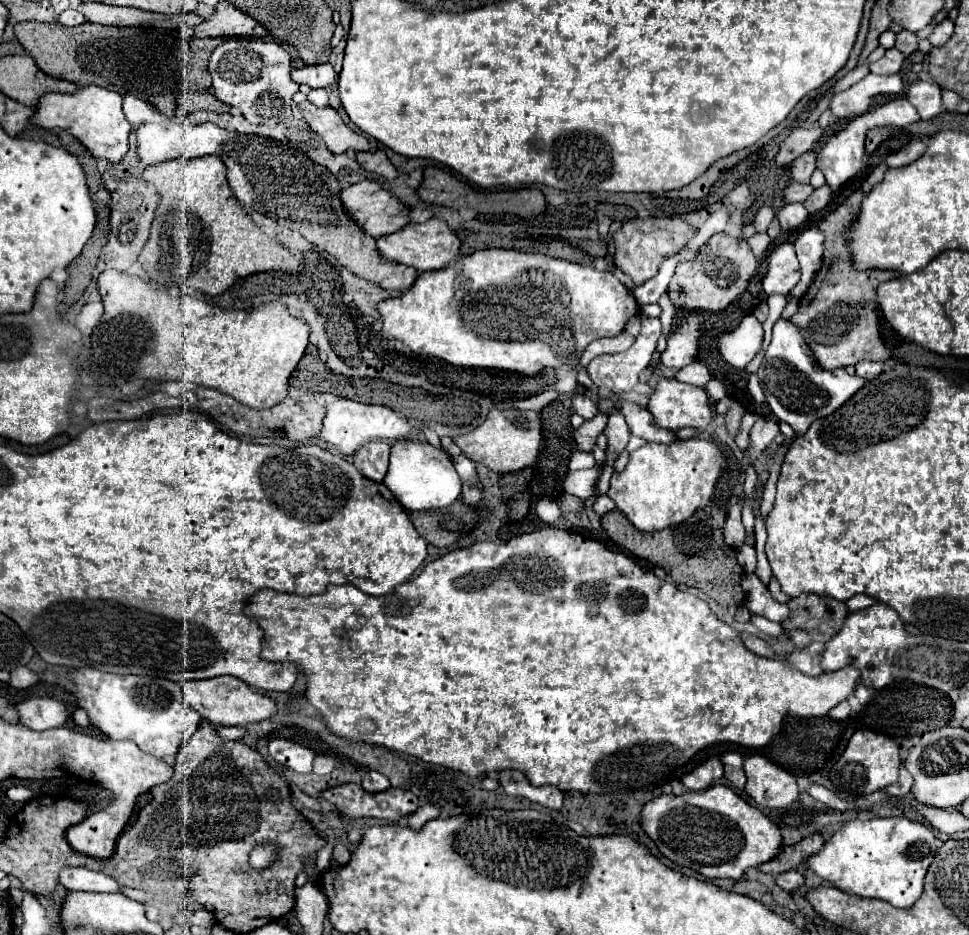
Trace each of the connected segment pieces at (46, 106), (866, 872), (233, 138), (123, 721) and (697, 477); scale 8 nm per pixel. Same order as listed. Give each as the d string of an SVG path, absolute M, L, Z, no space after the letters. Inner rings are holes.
M93 84L73 94L49 92L41 96L31 122L49 130L63 128L69 134L73 134L95 158L105 158L117 164L129 150L129 134L131 134L131 124L121 110L121 102L123 102L123 96L119 92L93 86Z
M905 816L851 820L811 856L807 866L849 894L879 898L897 908L909 908L923 894L923 880L941 842L931 824Z
M157 122L157 124L143 124L137 130L137 148L139 148L139 158L149 166L173 158L189 158L189 154L219 154L221 160L227 166L227 178L231 184L233 194L237 196L239 202L245 206L253 208L255 212L261 212L269 218L281 220L287 228L299 230L311 244L315 244L321 250L327 250L337 258L337 262L345 268L349 268L353 274L359 278L371 280L375 284L381 284L387 290L409 290L413 282L417 280L417 270L411 266L401 266L397 262L391 262L383 258L377 248L375 248L375 238L365 234L357 222L347 214L343 202L341 202L341 184L335 174L331 174L325 166L313 162L305 152L279 142L269 136L245 136L237 132L229 132L219 128L213 122L205 124L181 124L181 122Z
M79 668L73 672L73 680L77 684L77 704L79 708L87 710L93 726L97 726L109 738L131 740L143 752L157 758L177 754L181 744L191 740L201 722L199 712L193 712L193 708L185 704L181 686L165 678L133 674L117 676L93 668Z
M707 436L679 440L671 446L647 444L631 452L625 470L613 472L607 496L637 530L657 532L667 526L685 522L697 508L709 504L725 464L725 456Z

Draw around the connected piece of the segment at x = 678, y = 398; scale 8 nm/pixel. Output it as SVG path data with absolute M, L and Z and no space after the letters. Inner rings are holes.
M661 378L655 386L655 392L649 398L647 410L653 416L653 422L657 428L665 428L671 432L677 432L681 428L707 428L713 414L711 414L711 406L709 406L709 398L707 392L699 386L691 386L685 382L679 382L675 378Z

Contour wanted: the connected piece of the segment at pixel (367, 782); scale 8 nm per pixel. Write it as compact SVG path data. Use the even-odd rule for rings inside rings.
M367 770L363 774L363 784L361 784L367 792L383 792L387 790L391 784L387 780L387 776L379 774L379 772L373 772L373 770Z

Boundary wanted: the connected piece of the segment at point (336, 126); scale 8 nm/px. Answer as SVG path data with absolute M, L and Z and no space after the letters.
M301 102L299 104L301 108L301 114L303 118L309 122L311 130L317 132L327 148L335 154L341 154L345 152L347 148L353 148L357 152L361 150L369 150L369 140L365 136L359 136L357 132L353 132L343 120L341 116L337 114L337 110L333 110L331 106L323 106L323 108L317 108L315 104L311 102Z

